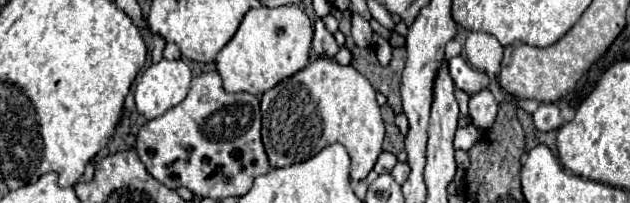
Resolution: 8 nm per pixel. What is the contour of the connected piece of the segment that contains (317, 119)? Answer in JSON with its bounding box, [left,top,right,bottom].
[261,57,385,179]

